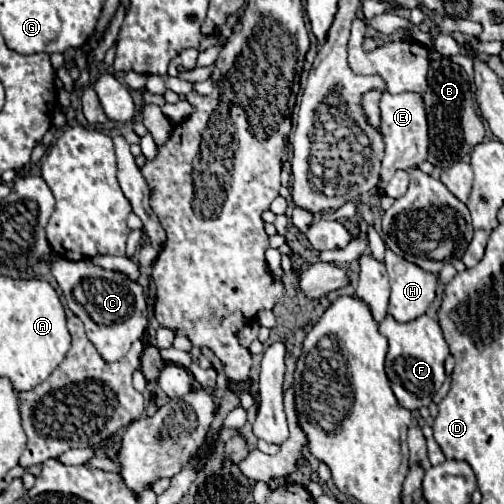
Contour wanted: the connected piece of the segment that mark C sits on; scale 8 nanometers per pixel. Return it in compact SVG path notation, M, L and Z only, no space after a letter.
M48 258L48 262L52 266L52 276L62 290L66 306L82 320L86 336L94 344L96 352L106 362L120 360L130 350L130 344L144 336L144 330L148 326L146 298L142 286L128 280L120 272L98 268L90 260L70 262L66 258Z

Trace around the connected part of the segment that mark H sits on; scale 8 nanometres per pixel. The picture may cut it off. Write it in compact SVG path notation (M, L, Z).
M386 250L386 270L390 276L390 302L388 302L388 314L392 314L398 322L410 322L422 314L428 312L430 304L434 302L436 296L436 288L438 288L438 274L426 272L420 266L396 256L394 252Z

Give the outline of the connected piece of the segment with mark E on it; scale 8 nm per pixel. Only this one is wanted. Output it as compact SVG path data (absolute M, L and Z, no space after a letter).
M412 92L406 94L384 94L380 100L382 110L382 138L384 138L384 158L382 158L382 170L380 170L380 184L378 184L378 196L384 196L386 182L394 176L396 170L414 168L420 162L426 160L428 152L428 124L426 124L426 112L422 96L414 96Z

